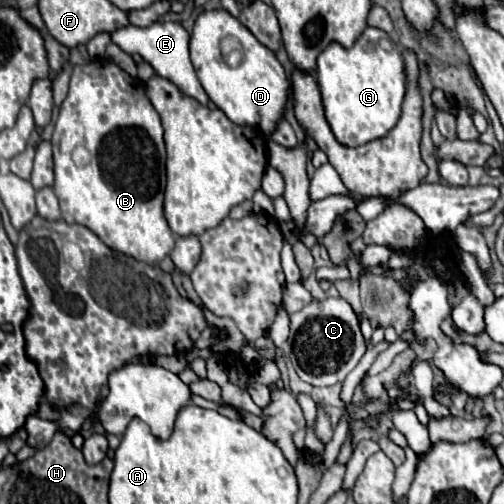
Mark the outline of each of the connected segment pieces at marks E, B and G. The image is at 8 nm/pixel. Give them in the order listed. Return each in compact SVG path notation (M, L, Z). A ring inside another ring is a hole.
M154 22L148 28L126 26L126 28L120 28L120 30L112 32L112 40L124 52L140 54L148 64L152 64L152 68L156 70L158 76L170 78L170 82L174 82L184 94L190 94L192 98L198 98L198 102L202 102L202 104L208 102L208 96L206 96L204 88L200 86L200 82L196 78L196 72L192 68L192 62L190 62L190 54L188 54L190 34L178 22Z
M92 60L84 66L74 66L70 78L70 90L60 104L56 128L52 134L54 148L54 192L60 200L62 218L66 222L78 222L90 228L106 246L138 262L150 266L162 262L174 248L174 234L164 218L164 186L166 186L166 150L162 140L162 124L152 102L146 98L144 82L132 78L120 66L108 60ZM78 146L86 146L90 162L76 166L72 152Z
M366 28L352 48L332 42L320 52L316 62L316 80L326 120L336 140L350 148L386 136L400 118L400 106L406 92L404 60L396 46L390 52L382 50L378 46L380 38L388 38L388 34L378 28Z

